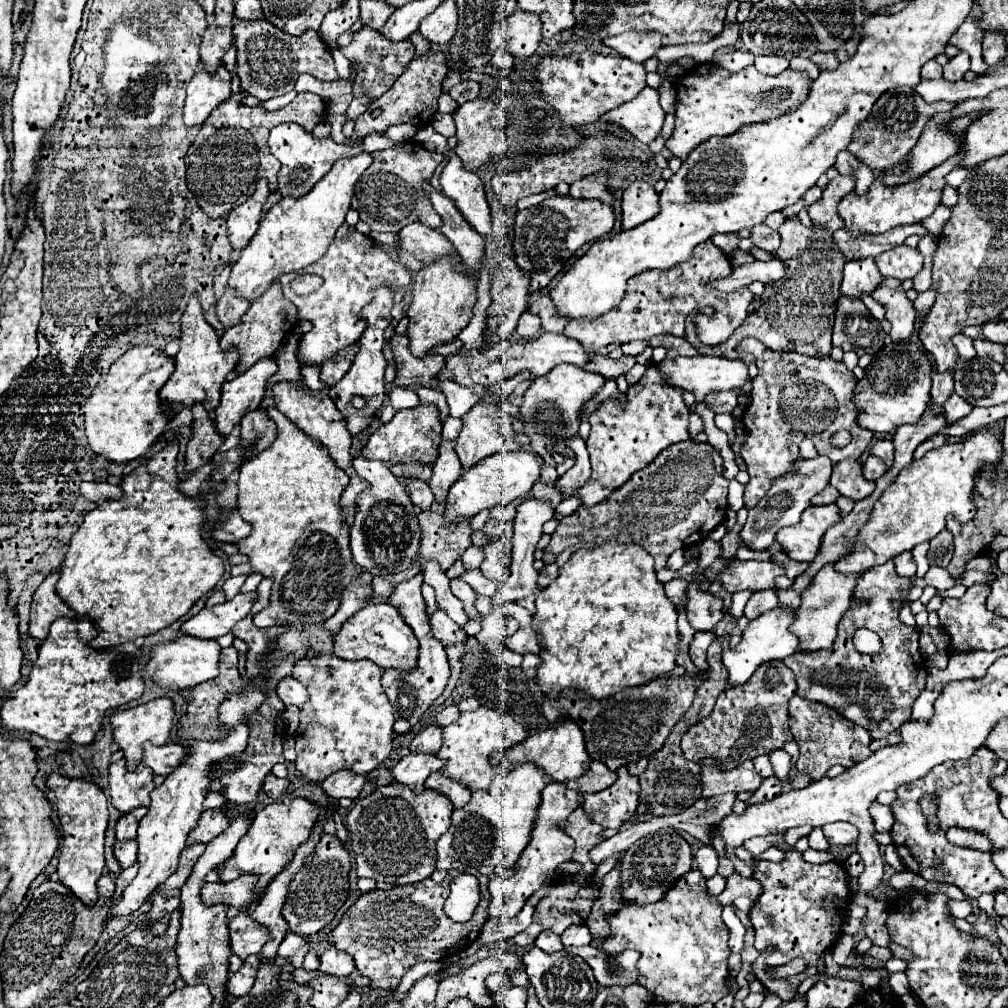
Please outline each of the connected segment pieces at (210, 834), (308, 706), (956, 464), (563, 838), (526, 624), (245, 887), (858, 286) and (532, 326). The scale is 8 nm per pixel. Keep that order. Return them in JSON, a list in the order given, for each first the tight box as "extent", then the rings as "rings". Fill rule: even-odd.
[{"extent":[187,810,229,846],"rings":[[[207,810],[207,812],[203,812],[203,818],[199,818],[195,830],[189,834],[187,846],[195,844],[195,842],[207,844],[215,836],[219,836],[227,826],[229,826],[229,820],[227,820],[227,816],[223,812],[219,812],[219,810]]]},{"extent":[291,654,393,782],"rings":[[[331,654],[293,666],[291,676],[309,692],[309,700],[299,708],[301,722],[295,732],[295,768],[305,778],[323,782],[337,770],[365,776],[391,754],[393,708],[381,686],[383,672],[371,660],[339,660]]]},{"extent":[835,432,1003,574],"rings":[[[983,432],[983,434],[967,436],[967,440],[963,440],[959,444],[947,444],[937,450],[931,450],[921,460],[913,460],[911,466],[901,470],[901,474],[895,478],[895,484],[891,484],[879,496],[879,502],[875,502],[867,526],[863,526],[863,530],[859,530],[851,552],[847,552],[845,556],[841,556],[835,562],[835,570],[841,574],[863,574],[863,572],[871,570],[873,566],[881,566],[881,564],[893,560],[895,556],[899,556],[907,550],[913,550],[917,544],[933,540],[945,528],[947,514],[953,514],[959,522],[969,522],[975,516],[975,506],[971,500],[975,476],[979,474],[981,466],[1001,462],[1001,454],[1003,454],[1001,440],[997,436],[993,436],[991,432]]]},{"extent":[487,782,579,918],"rings":[[[549,782],[541,794],[541,806],[537,808],[537,818],[535,818],[535,828],[531,832],[531,842],[523,850],[521,858],[517,860],[515,874],[509,880],[495,878],[489,882],[489,892],[491,892],[491,904],[487,908],[489,918],[513,918],[521,912],[523,904],[527,898],[539,890],[543,884],[553,880],[553,874],[561,862],[569,862],[573,854],[573,840],[559,830],[559,826],[567,820],[567,816],[579,806],[579,792],[569,790],[565,784],[559,782]]]},{"extent":[507,606,539,654],"rings":[[[513,606],[513,608],[515,608],[513,616],[519,620],[521,626],[513,636],[507,638],[507,648],[513,650],[513,652],[519,652],[519,654],[525,654],[525,652],[539,654],[539,642],[537,642],[533,628],[531,628],[531,614],[525,608],[519,608],[519,606]]]},{"extent":[201,874,257,910],"rings":[[[245,874],[227,884],[221,884],[221,882],[203,884],[201,898],[203,902],[207,902],[207,906],[227,904],[227,906],[235,906],[237,910],[243,910],[255,900],[255,886],[257,886],[257,878]]]},{"extent":[841,258,883,300],"rings":[[[861,258],[845,264],[843,270],[843,284],[841,284],[841,294],[857,300],[863,294],[871,296],[879,284],[883,282],[883,276],[879,274],[875,262],[871,258]]]},{"extent":[517,312,541,340],"rings":[[[523,312],[521,318],[519,318],[519,324],[517,324],[517,334],[523,340],[531,340],[531,338],[539,336],[539,332],[541,332],[541,320],[539,320],[539,316]]]}]

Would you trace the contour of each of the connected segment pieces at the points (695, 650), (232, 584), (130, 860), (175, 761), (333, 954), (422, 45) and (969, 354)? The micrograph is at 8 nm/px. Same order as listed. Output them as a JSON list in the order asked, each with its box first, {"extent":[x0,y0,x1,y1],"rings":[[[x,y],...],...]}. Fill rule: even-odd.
[{"extent":[689,632,715,672],"rings":[[[697,632],[689,644],[689,658],[697,666],[699,672],[707,670],[707,648],[715,640],[713,632]]]},{"extent":[223,576,247,600],"rings":[[[235,576],[235,578],[227,578],[225,584],[223,584],[223,592],[225,592],[225,598],[231,600],[235,594],[239,594],[239,588],[243,586],[247,576]]]},{"extent":[113,840,137,868],"rings":[[[127,840],[127,842],[115,842],[113,846],[115,858],[119,860],[121,868],[129,868],[137,862],[137,842],[135,840]]]},{"extent":[143,742,185,776],"rings":[[[151,742],[143,744],[143,762],[155,774],[161,774],[161,776],[171,774],[171,770],[175,770],[175,766],[183,762],[183,754],[185,754],[185,748],[175,742],[167,742],[163,746],[153,746]]]},{"extent":[319,948,355,976],"rings":[[[329,948],[323,952],[323,956],[319,958],[321,966],[319,970],[323,974],[331,974],[331,976],[351,976],[355,972],[355,962],[347,952],[341,952],[337,948]]]},{"extent":[409,32,431,56],"rings":[[[419,32],[411,34],[411,36],[409,36],[409,40],[411,40],[411,44],[415,46],[415,56],[423,56],[423,54],[431,52],[431,44],[429,44],[429,42],[419,34]]]},{"extent":[953,334,975,358],"rings":[[[957,334],[953,336],[953,344],[959,350],[961,358],[973,358],[975,356],[975,348],[973,348],[973,340],[967,338],[965,334]]]}]

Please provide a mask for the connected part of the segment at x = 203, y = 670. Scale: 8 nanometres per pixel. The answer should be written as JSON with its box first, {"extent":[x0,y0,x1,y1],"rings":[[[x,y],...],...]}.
{"extent":[147,636,221,690],"rings":[[[181,636],[177,642],[157,644],[151,648],[151,656],[147,662],[149,678],[167,690],[187,690],[205,680],[217,676],[217,660],[219,660],[221,646],[215,640],[199,640],[193,636]]]}

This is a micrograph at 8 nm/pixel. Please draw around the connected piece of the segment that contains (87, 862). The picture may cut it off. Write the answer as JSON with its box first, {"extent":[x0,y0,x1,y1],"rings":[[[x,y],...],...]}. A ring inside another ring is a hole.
{"extent":[47,774,109,906],"rings":[[[59,774],[49,776],[47,788],[55,794],[55,808],[61,834],[57,864],[59,882],[63,882],[63,886],[67,886],[85,906],[93,906],[97,902],[97,880],[105,870],[103,842],[109,820],[107,798],[97,784],[85,780],[71,780]]]}

